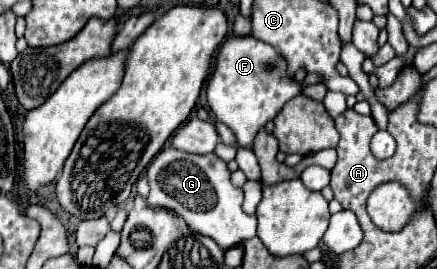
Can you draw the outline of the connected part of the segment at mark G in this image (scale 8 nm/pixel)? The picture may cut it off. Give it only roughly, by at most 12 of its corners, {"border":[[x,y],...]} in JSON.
{"border":[[166,146],[148,204],[228,250],[256,236],[244,192],[214,154]]}

